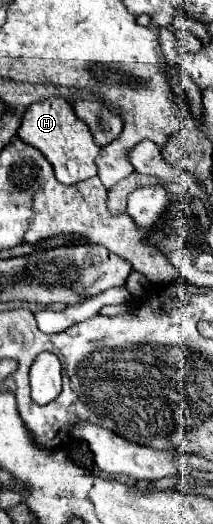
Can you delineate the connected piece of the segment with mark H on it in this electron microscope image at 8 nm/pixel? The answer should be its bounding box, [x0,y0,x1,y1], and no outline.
[18,96,100,184]

